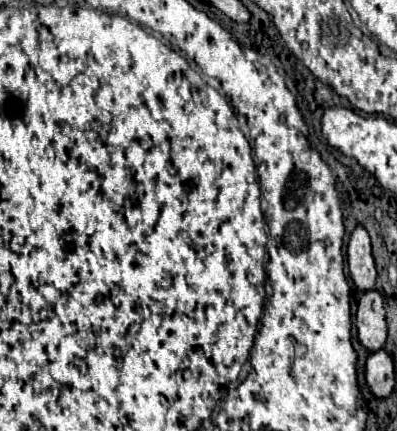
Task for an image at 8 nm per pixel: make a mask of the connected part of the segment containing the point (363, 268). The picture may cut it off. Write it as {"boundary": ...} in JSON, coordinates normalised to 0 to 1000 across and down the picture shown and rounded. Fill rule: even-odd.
{"boundary":[[[899,524],[879,552],[874,571],[879,636],[904,673],[935,673],[950,650],[950,622],[935,585],[935,552],[919,524]]]}

